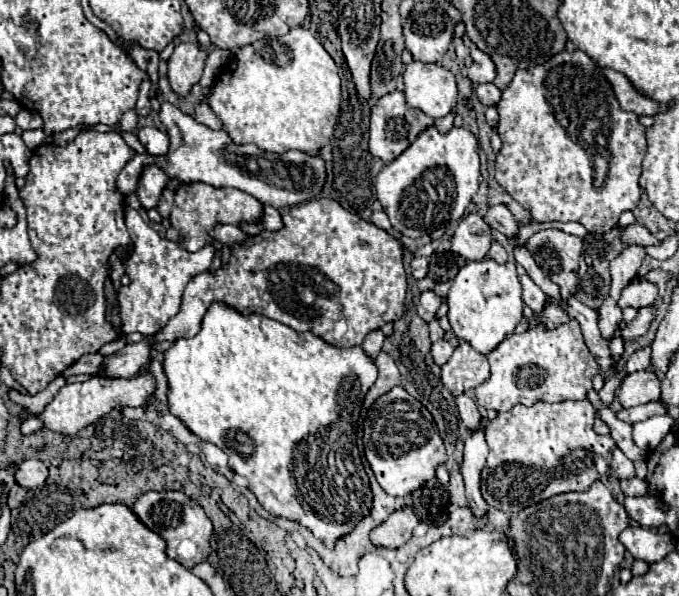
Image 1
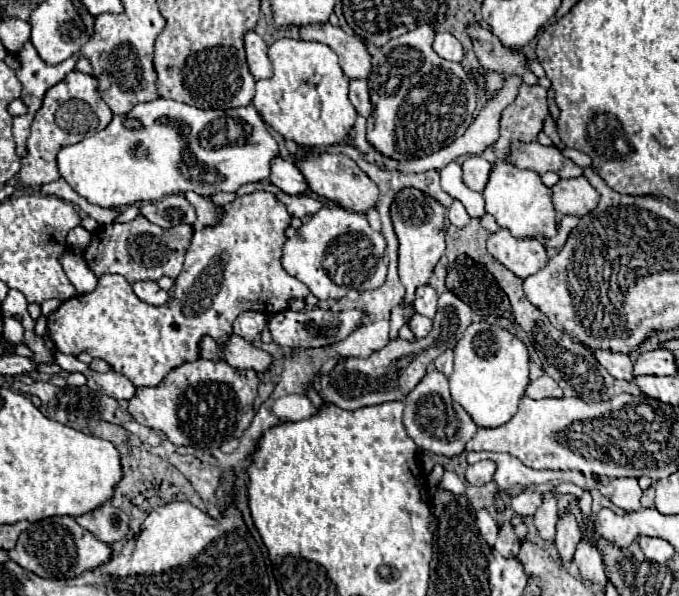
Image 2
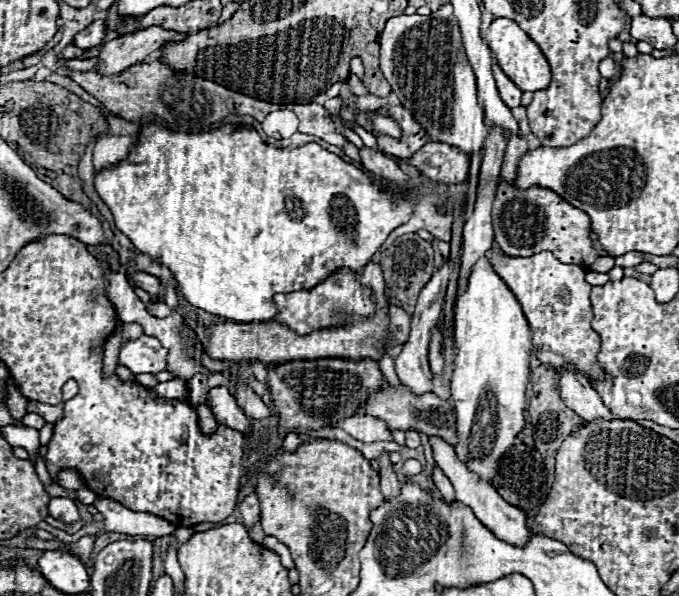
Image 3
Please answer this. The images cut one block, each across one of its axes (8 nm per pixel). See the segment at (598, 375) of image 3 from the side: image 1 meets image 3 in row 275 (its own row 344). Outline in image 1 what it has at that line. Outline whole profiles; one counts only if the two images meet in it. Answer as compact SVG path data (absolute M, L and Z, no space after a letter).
M570 320L556 330L534 326L522 334L512 334L488 354L488 362L490 378L476 386L474 394L476 402L482 408L492 408L496 412L512 410L512 406L516 406L518 402L524 406L532 406L538 400L584 400L586 392L592 388L592 378L598 372L598 364L584 344L576 320Z

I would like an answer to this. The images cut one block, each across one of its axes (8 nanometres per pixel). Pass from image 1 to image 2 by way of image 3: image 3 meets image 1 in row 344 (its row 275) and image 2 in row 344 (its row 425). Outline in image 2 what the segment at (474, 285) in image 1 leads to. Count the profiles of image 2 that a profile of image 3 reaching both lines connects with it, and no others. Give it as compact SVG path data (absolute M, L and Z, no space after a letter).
M488 322L470 324L464 332L464 336L458 340L454 348L454 370L450 374L450 392L452 398L472 416L472 420L478 426L484 428L496 428L506 424L518 408L518 400L524 396L524 390L528 386L528 350L522 340L518 340L512 332L508 332L502 326L492 326Z

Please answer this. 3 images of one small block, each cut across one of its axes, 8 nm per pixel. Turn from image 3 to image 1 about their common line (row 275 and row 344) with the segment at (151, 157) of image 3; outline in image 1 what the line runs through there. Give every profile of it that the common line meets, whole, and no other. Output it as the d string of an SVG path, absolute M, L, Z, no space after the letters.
M214 302L204 320L202 320L202 328L194 338L178 338L168 350L162 352L164 360L162 360L162 368L164 374L168 378L168 408L170 414L178 416L198 438L216 444L218 448L222 448L228 458L230 458L230 468L244 476L248 480L248 488L256 494L256 498L260 500L260 504L276 514L276 516L284 516L290 520L300 522L302 526L306 526L318 540L322 540L328 548L334 546L334 542L348 534L356 522L360 522L368 510L370 510L370 484L368 484L368 476L362 468L362 460L360 460L360 452L356 446L356 428L358 428L358 416L360 416L360 408L362 408L362 400L368 392L368 388L374 384L376 376L378 376L378 368L374 364L374 360L360 348L360 346L352 346L352 348L336 348L332 344L328 344L326 340L322 340L320 336L314 336L312 332L296 332L280 322L274 322L266 316L260 314L240 314L236 308L228 306L226 302Z

